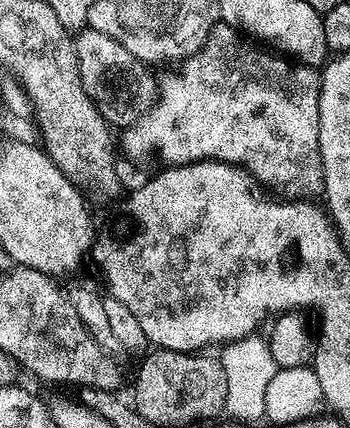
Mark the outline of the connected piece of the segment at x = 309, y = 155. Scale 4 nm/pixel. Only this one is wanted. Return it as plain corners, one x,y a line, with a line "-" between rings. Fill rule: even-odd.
222,23
213,27
209,39
194,57
187,58
183,71
176,77
162,78
161,96
154,107
135,125
122,130
123,149
131,157
143,157
156,149
164,157
168,166
191,165
195,161
228,161
231,165
245,166
254,177
267,187
270,185
319,185
323,179
322,157
318,147
318,97
320,74
314,68
292,63
286,56
276,55
258,44
252,43
238,29

